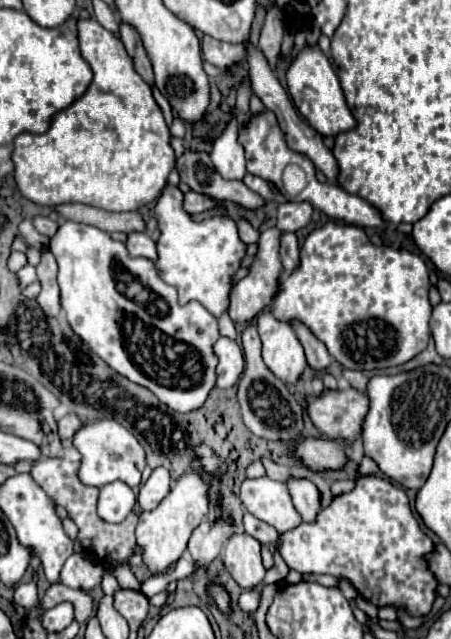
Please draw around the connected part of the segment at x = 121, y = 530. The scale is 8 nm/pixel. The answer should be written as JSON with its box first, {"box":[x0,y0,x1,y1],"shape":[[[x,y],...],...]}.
{"box":[31,458,143,568],"shape":[[[41,458],[31,464],[31,476],[35,482],[65,510],[69,510],[69,518],[79,526],[77,542],[81,548],[95,556],[97,562],[111,568],[113,562],[127,560],[131,566],[143,565],[142,557],[133,554],[135,546],[135,526],[137,526],[137,514],[127,516],[121,524],[109,524],[97,516],[97,494],[99,490],[93,486],[83,486],[77,478],[77,462],[65,460],[65,458]]]}

